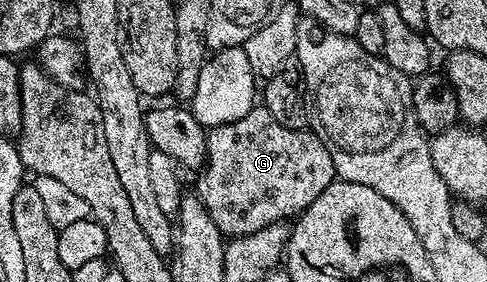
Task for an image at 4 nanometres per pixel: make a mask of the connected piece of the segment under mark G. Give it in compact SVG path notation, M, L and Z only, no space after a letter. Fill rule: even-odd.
M256 105L236 121L207 132L208 153L202 168L204 176L197 181L194 191L223 236L254 234L275 223L283 224L303 213L334 182L337 173L333 148L319 134L311 135L310 132L308 129L295 131L274 121L272 114L262 105Z

